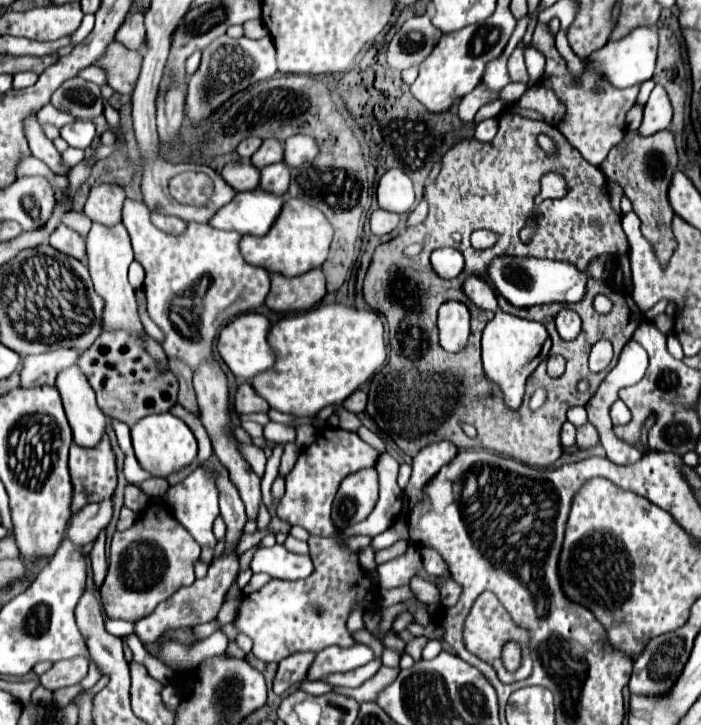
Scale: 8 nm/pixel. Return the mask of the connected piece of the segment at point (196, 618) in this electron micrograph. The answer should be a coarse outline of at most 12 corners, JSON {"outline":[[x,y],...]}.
{"outline":[[237,549],[135,623],[143,643],[213,621],[239,573]]}

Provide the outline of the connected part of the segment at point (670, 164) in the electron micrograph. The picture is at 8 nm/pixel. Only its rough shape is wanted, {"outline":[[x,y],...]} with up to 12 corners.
{"outline":[[665,129],[629,133],[609,153],[621,185],[661,265],[677,247],[667,189],[677,169]]}

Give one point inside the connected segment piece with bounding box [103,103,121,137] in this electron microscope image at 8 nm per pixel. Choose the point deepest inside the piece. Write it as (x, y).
(111, 115)

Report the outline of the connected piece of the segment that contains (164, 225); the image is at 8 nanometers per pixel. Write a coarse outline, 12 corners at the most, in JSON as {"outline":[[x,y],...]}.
{"outline":[[151,213],[151,219],[165,233],[183,233],[187,223],[177,217]]}

